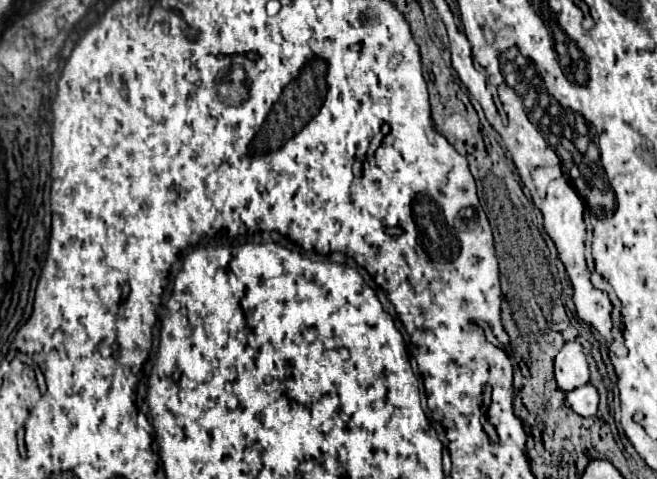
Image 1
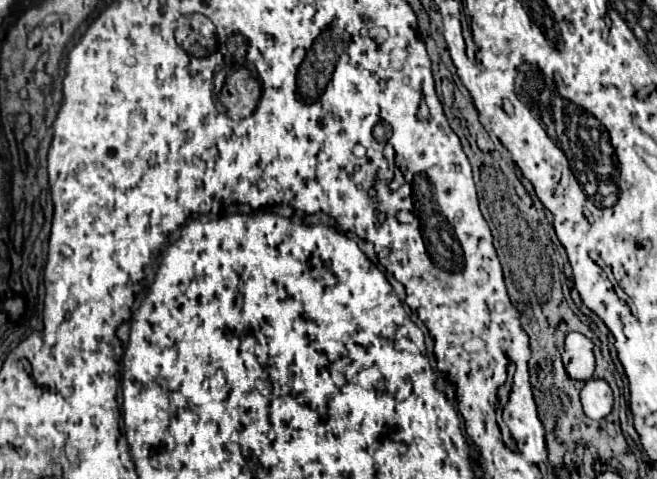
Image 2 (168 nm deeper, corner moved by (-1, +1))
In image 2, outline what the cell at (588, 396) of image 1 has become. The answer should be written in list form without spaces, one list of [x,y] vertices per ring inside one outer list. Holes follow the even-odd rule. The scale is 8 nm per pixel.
[[[588,380],[586,386],[582,388],[582,406],[584,406],[584,414],[592,420],[602,420],[610,414],[612,404],[614,404],[614,396],[612,396],[612,388],[608,386],[606,380]]]

